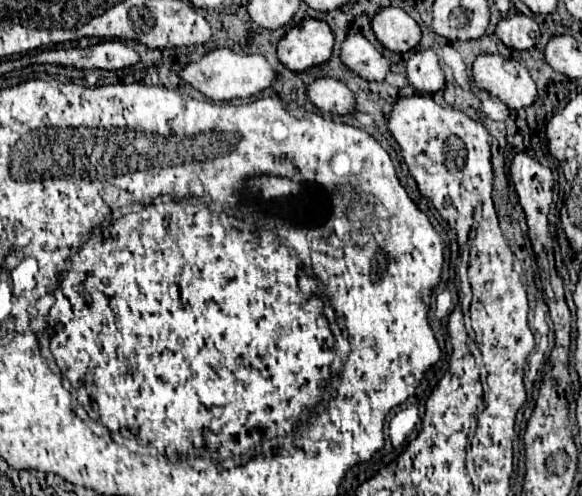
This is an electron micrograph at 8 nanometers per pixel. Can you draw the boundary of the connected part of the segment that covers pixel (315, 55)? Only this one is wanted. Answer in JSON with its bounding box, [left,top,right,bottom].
[278,19,334,73]

